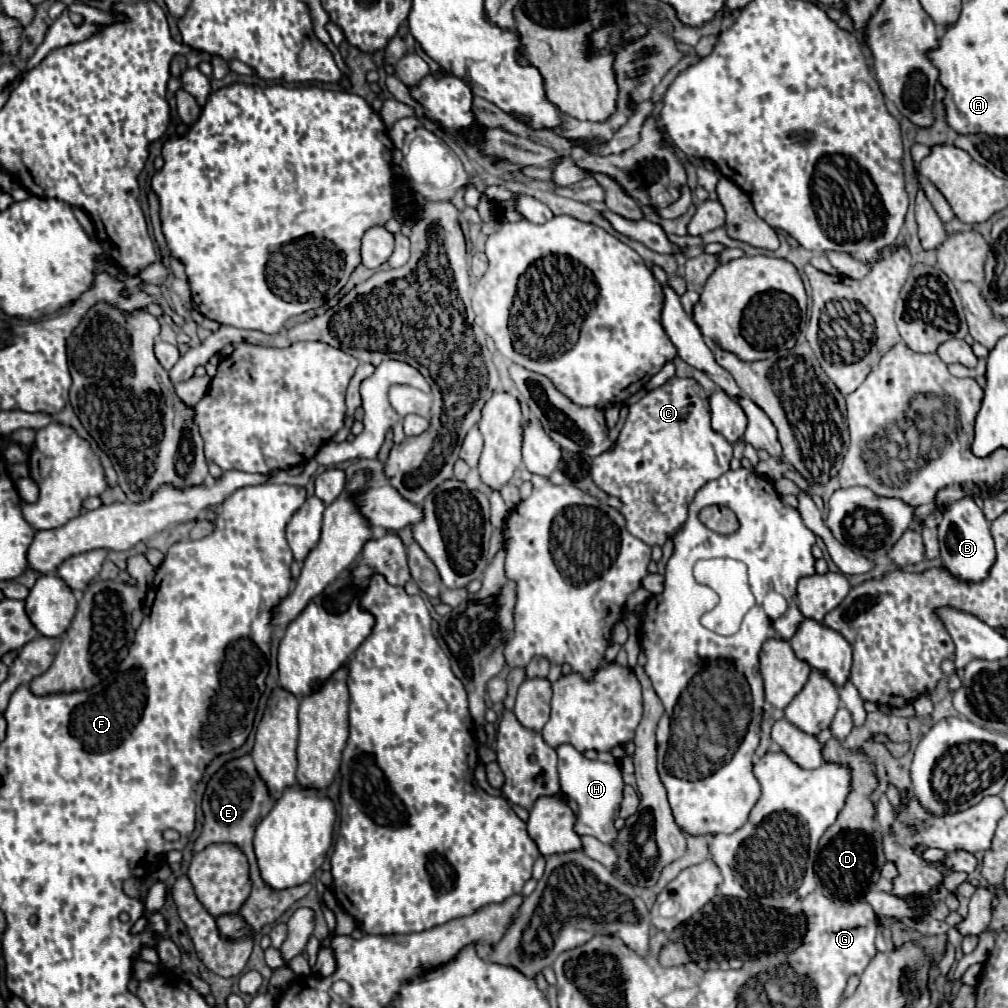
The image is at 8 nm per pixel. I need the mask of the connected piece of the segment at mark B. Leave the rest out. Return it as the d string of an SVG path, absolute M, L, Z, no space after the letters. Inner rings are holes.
M962 497L954 503L946 503L942 511L942 521L938 523L938 539L940 539L940 557L942 565L956 577L964 581L982 581L994 559L994 541L990 535L990 523L986 521L982 509L974 503L972 497Z

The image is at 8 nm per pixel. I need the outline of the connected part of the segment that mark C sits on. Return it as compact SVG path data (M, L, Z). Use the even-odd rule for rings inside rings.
M672 377L662 387L648 391L640 401L630 405L616 445L608 453L592 459L590 475L602 491L618 497L624 503L620 511L626 517L628 531L632 535L648 545L662 545L686 521L688 505L694 499L696 491L710 479L718 479L722 473L726 473L730 469L730 461L732 445L710 427L710 407L706 391L694 379Z

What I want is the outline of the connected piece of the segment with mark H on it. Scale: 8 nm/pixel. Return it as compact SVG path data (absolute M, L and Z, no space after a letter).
M560 745L558 749L558 771L560 771L560 785L562 791L578 803L578 821L576 821L576 833L578 835L592 835L598 841L612 845L616 839L616 827L614 817L622 801L622 773L616 763L602 763L602 761L590 761L580 751L576 751L572 745Z

